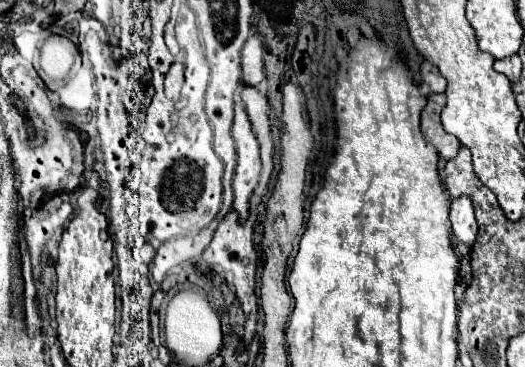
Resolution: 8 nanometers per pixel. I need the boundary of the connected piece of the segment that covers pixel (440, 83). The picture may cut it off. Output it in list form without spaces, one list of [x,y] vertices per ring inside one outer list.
[[[423,61],[421,63],[421,77],[423,77],[423,83],[433,91],[433,93],[445,93],[445,87],[447,87],[447,81],[441,77],[439,69],[429,63],[429,61]]]

